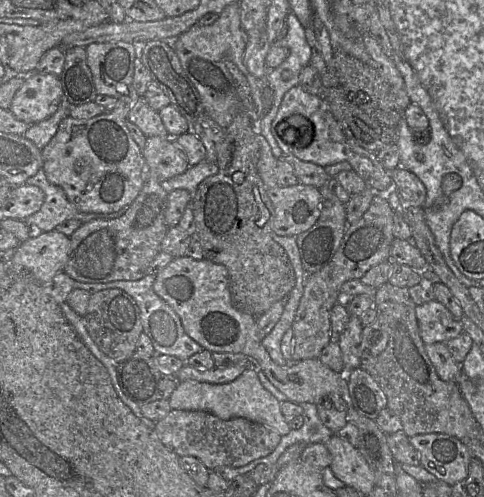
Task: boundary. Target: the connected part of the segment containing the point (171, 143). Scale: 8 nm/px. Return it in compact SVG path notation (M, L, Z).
M147 137L142 154L147 177L154 177L159 181L183 174L190 167L184 151L171 137Z

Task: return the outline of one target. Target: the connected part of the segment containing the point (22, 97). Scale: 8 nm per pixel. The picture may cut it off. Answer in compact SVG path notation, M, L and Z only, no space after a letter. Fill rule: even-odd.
M28 74L15 93L9 111L28 125L50 118L63 101L61 82L54 74Z

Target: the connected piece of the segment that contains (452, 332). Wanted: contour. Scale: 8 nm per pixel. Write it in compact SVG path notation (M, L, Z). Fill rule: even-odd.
M436 300L416 306L415 311L424 344L447 342L464 331L460 320Z

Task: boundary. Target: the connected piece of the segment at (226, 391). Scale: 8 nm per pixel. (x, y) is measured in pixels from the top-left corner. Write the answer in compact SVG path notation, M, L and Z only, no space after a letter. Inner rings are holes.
M246 368L240 377L227 384L212 384L193 380L179 381L169 398L171 410L195 410L209 412L222 420L244 418L264 425L281 436L291 430L286 422L281 403L262 385L257 368Z

